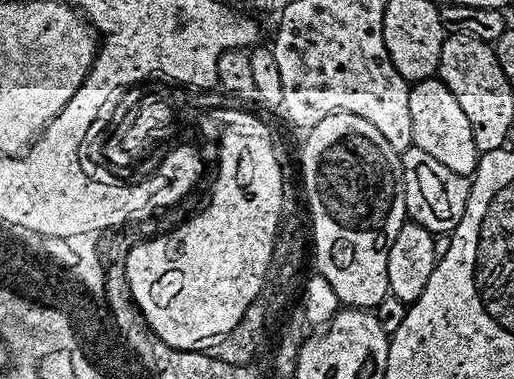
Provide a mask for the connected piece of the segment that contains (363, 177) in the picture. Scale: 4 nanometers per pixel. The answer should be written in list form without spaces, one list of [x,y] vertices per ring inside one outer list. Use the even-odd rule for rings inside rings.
[[[333,114],[329,118],[321,118],[321,122],[317,122],[317,126],[313,126],[306,133],[307,141],[303,144],[303,188],[307,191],[307,208],[309,213],[309,232],[313,237],[313,248],[315,244],[315,268],[314,271],[318,275],[325,278],[325,282],[329,282],[329,286],[333,286],[334,292],[337,294],[340,305],[349,308],[361,308],[364,310],[374,310],[380,304],[386,296],[389,295],[387,291],[387,267],[389,266],[389,246],[393,246],[393,238],[397,238],[397,230],[401,230],[401,226],[408,219],[407,207],[405,206],[405,186],[403,185],[403,162],[400,153],[393,150],[393,146],[389,146],[389,142],[385,142],[385,138],[381,138],[381,134],[373,127],[370,122],[365,122],[365,118],[357,118],[357,114]]]

